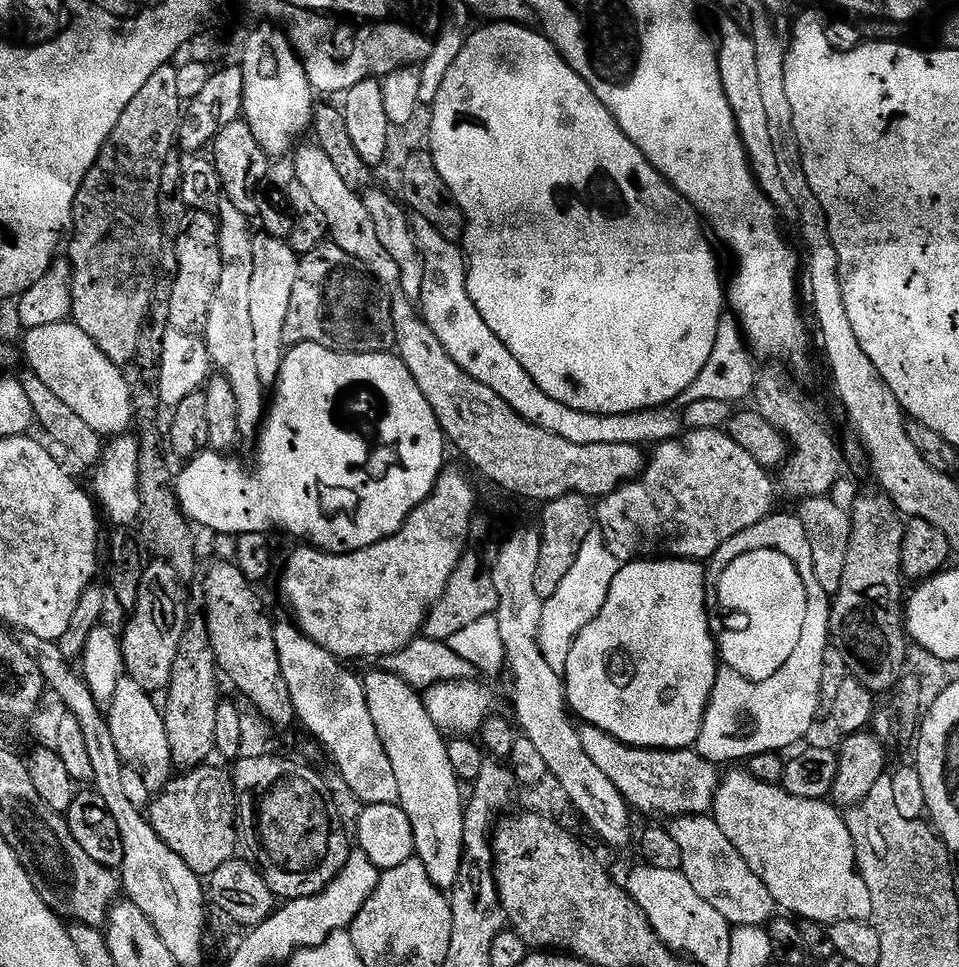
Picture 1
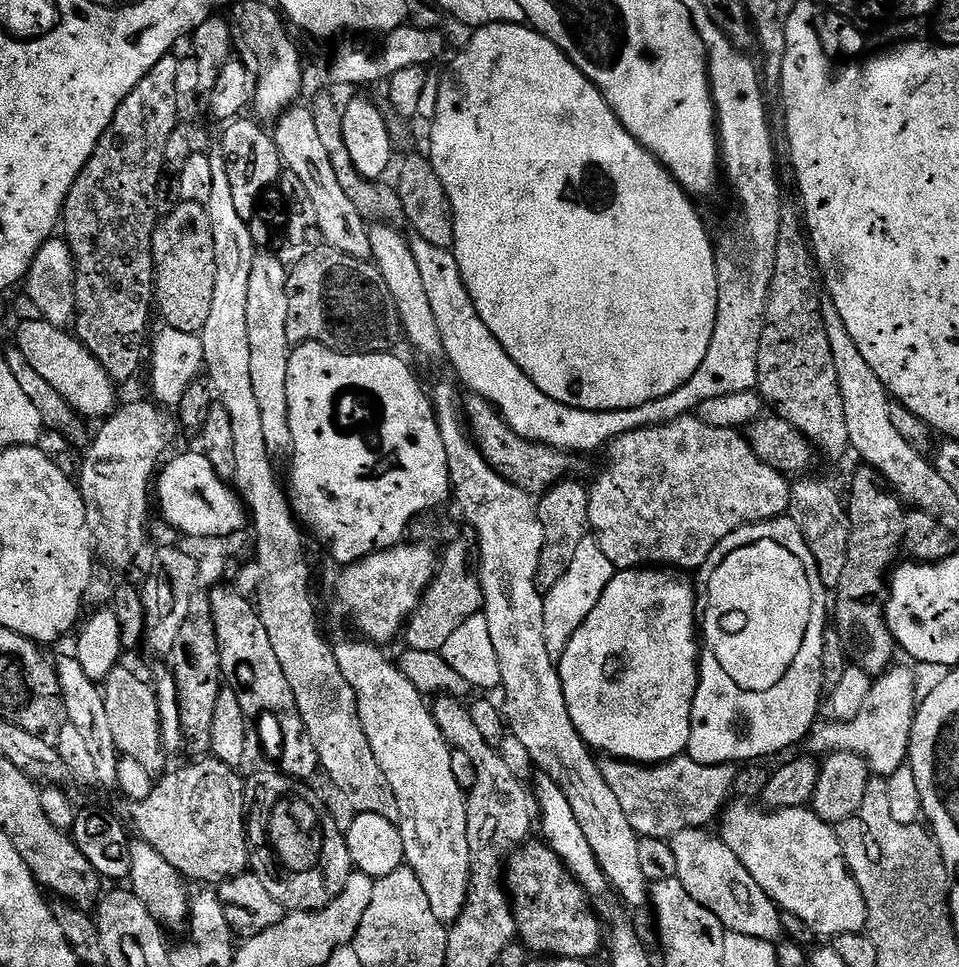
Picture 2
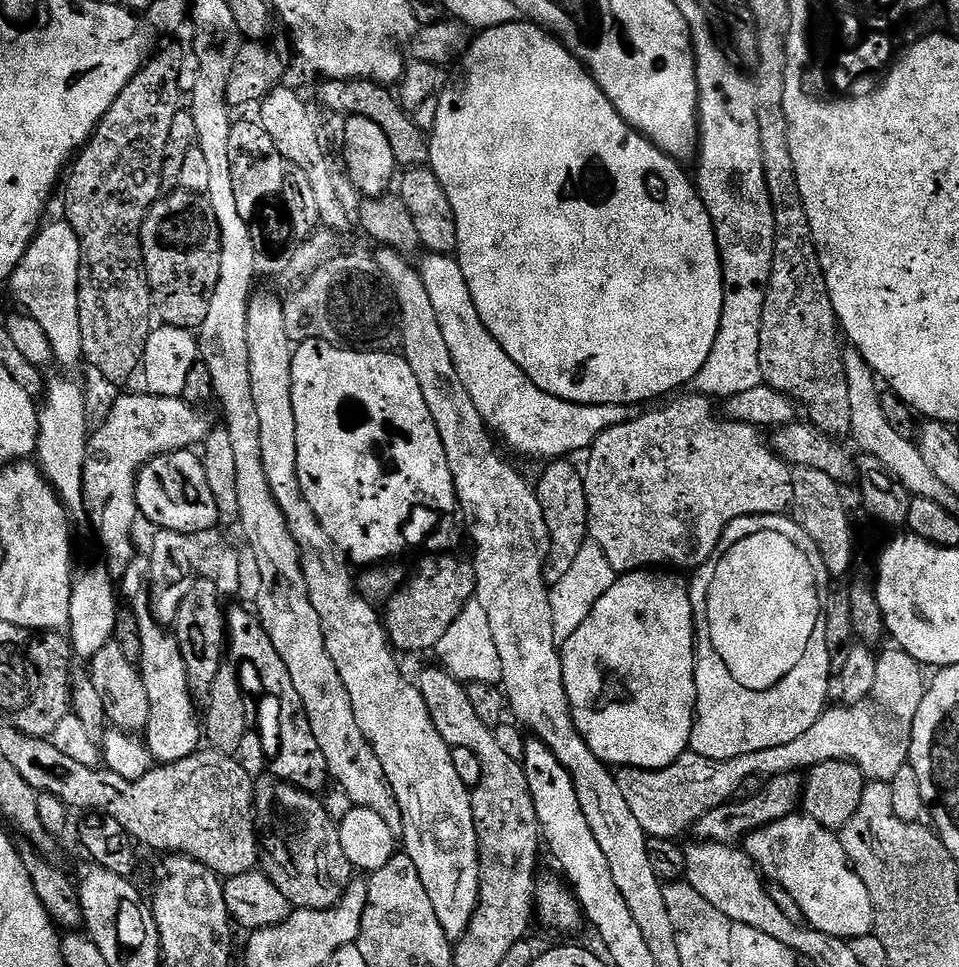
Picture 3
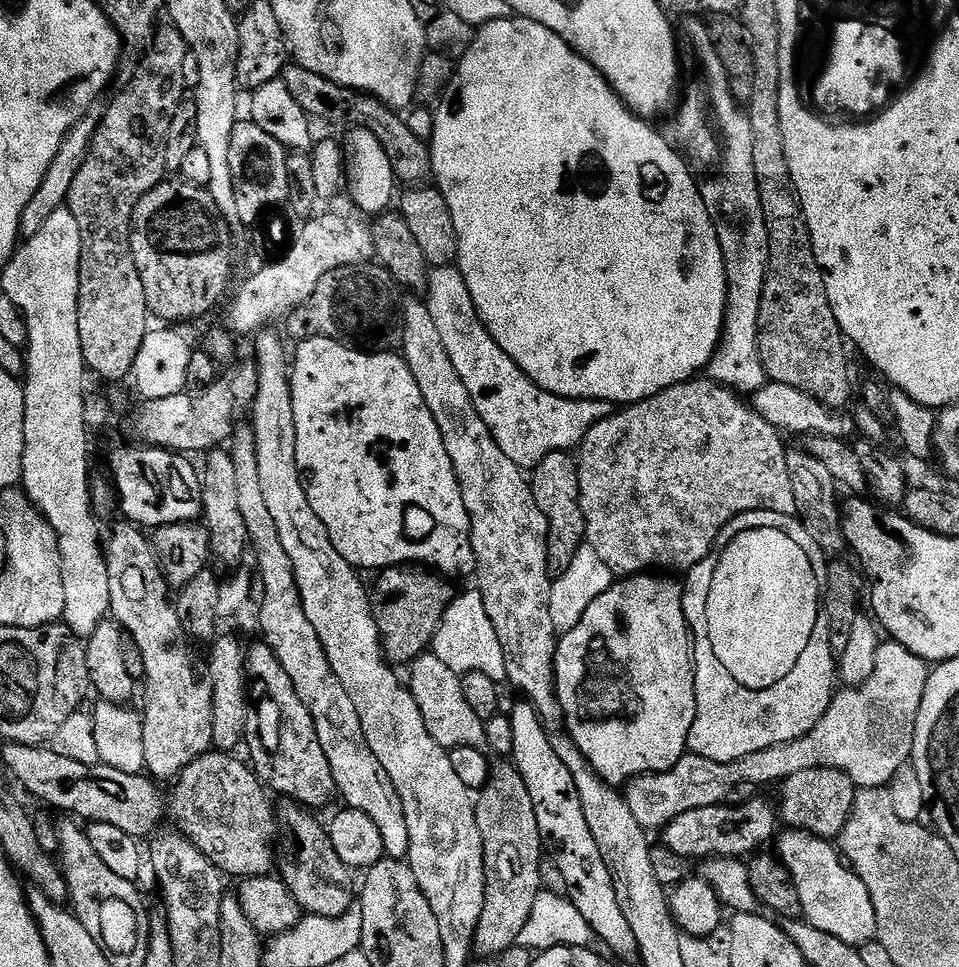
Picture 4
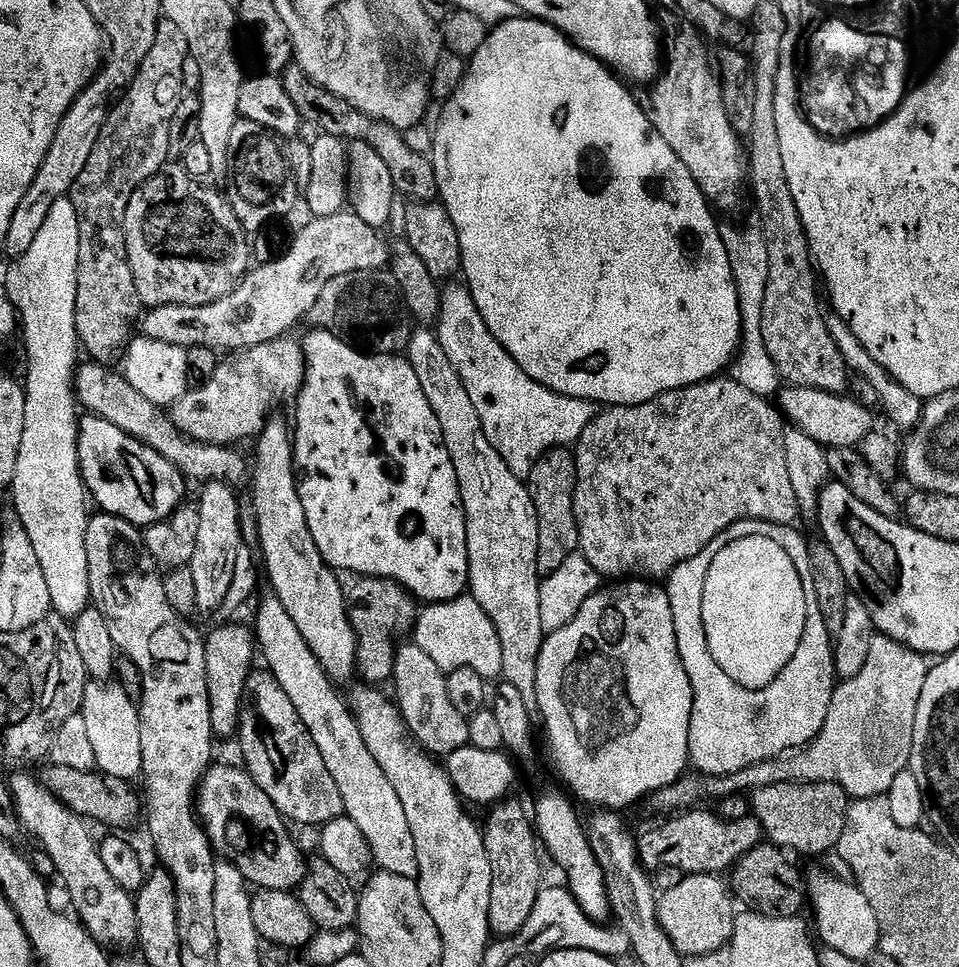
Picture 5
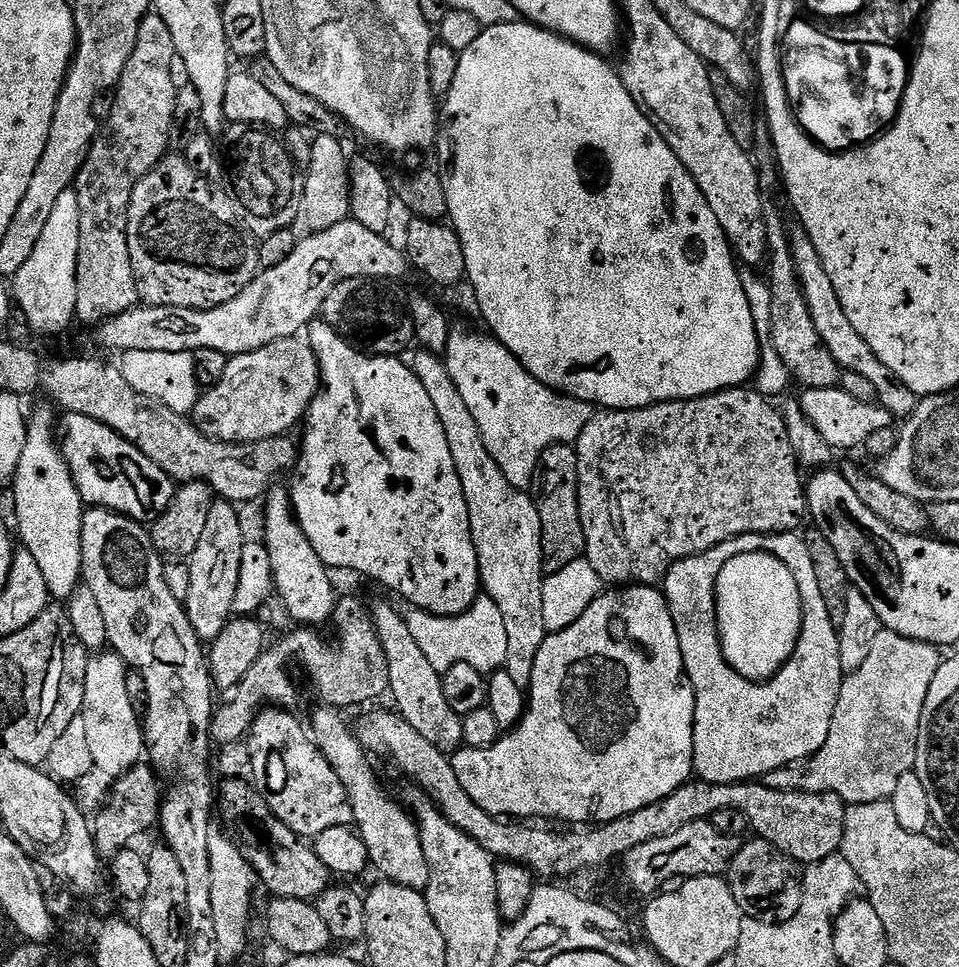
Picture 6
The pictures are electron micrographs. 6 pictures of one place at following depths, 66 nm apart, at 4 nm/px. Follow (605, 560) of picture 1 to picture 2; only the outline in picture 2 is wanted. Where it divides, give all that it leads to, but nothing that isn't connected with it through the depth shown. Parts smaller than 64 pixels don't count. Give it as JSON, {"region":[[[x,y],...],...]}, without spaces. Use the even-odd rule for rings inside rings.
{"region":[[[593,535],[582,540],[575,551],[572,565],[562,574],[558,584],[553,585],[544,597],[544,625],[546,626],[546,646],[554,658],[559,658],[566,650],[570,638],[586,622],[590,611],[601,600],[606,586],[610,584],[616,573],[610,558],[607,558]]]}

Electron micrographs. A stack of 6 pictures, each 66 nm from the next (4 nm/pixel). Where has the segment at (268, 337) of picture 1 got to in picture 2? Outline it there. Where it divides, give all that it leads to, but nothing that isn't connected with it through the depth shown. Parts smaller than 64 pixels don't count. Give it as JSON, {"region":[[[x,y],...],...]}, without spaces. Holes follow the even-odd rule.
{"region":[[[268,250],[257,251],[254,266],[250,270],[250,295],[246,298],[246,330],[250,333],[250,376],[254,395],[262,409],[262,430],[266,446],[273,457],[289,451],[290,410],[286,398],[286,378],[290,374],[290,358],[293,345],[286,338],[286,310],[288,309],[289,269]]]}

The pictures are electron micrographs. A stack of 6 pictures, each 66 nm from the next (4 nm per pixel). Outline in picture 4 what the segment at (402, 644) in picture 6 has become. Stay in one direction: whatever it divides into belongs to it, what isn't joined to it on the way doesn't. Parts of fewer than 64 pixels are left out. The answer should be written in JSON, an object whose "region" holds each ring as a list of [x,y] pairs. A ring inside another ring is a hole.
{"region":[[[434,654],[417,656],[407,672],[406,687],[412,693],[414,702],[418,706],[418,714],[422,716],[422,722],[430,738],[434,738],[438,746],[449,750],[485,747],[485,721],[479,720],[474,710],[470,710],[470,706],[464,701],[461,677],[452,672],[450,666],[446,666],[446,662],[442,662]]]}

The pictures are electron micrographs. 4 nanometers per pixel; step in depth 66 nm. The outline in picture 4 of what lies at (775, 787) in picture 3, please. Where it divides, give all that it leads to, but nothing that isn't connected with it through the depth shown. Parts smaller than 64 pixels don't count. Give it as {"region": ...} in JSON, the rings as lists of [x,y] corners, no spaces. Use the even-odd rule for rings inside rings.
{"region":[[[757,798],[742,806],[728,807],[727,803],[702,806],[698,810],[688,810],[680,814],[662,830],[663,847],[669,848],[685,862],[703,862],[717,858],[748,858],[759,853],[768,839],[777,835],[778,812],[768,800]]]}

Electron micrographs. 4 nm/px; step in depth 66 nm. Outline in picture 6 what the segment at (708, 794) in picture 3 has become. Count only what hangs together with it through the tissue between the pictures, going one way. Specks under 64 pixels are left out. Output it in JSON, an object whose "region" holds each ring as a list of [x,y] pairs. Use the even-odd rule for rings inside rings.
{"region":[[[882,630],[870,646],[870,655],[858,670],[847,673],[840,687],[838,706],[834,706],[834,718],[830,722],[830,734],[822,742],[822,750],[807,760],[795,760],[762,778],[770,790],[783,792],[829,792],[838,794],[845,805],[865,804],[879,800],[891,800],[897,789],[898,778],[916,767],[918,730],[922,718],[922,706],[926,706],[926,694],[934,674],[942,663],[941,649],[935,644],[911,640],[897,632]]]}

